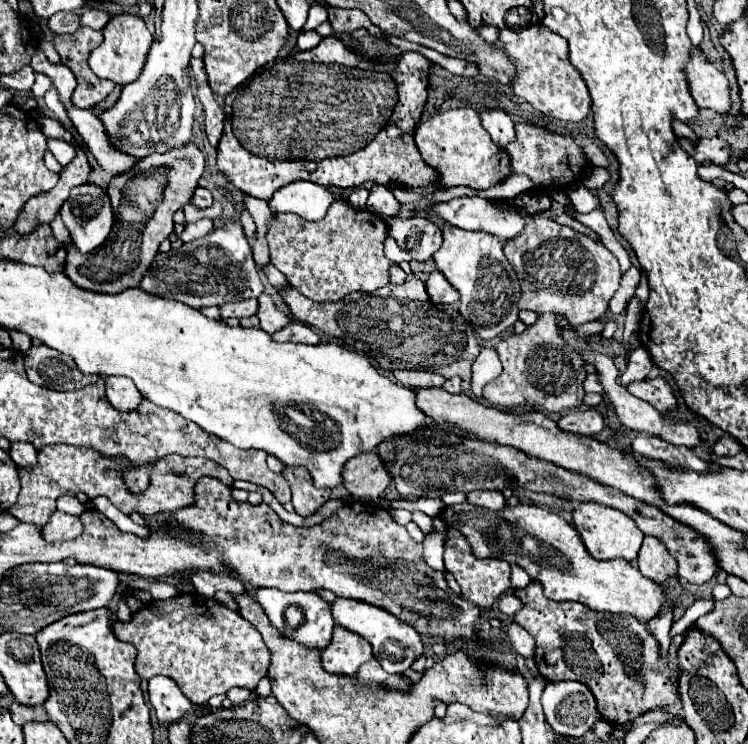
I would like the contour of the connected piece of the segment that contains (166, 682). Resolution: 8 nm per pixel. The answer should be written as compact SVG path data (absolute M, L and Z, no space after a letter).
M164 675L148 681L148 697L160 723L176 723L184 713L192 711L192 703L178 691L174 679L166 679Z

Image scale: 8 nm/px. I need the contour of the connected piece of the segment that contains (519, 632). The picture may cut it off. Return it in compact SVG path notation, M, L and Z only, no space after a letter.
M514 621L508 623L506 635L508 635L508 641L510 641L510 645L516 653L520 653L522 657L532 657L534 655L534 639L520 625L516 625Z

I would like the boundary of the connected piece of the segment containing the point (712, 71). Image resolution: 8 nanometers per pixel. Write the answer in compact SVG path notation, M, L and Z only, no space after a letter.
M692 47L692 61L686 65L686 79L692 91L692 97L700 107L714 109L718 113L728 113L732 107L728 77L722 69L712 63L702 61Z

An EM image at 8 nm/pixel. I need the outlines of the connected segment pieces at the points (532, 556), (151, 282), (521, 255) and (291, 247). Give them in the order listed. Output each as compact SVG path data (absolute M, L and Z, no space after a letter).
M462 503L462 505L454 505L454 511L444 511L442 519L446 519L446 523L450 527L460 529L464 533L464 537L470 539L470 545L472 545L476 557L496 557L496 559L504 559L508 563L518 563L534 581L542 583L544 595L552 601L578 601L594 611L632 615L640 623L648 623L650 619L656 619L664 609L676 607L674 601L662 589L662 585L646 579L626 559L596 561L586 551L578 531L574 531L574 527L570 523L566 523L560 515L554 515L542 507L514 505L514 507L504 507L502 511L488 511L488 509L474 507L470 503Z
M234 217L224 219L222 227L212 229L196 241L184 243L180 249L158 253L140 281L140 287L152 295L176 299L194 309L260 297L264 293L264 285L252 257L252 247L242 231L242 225Z
M528 219L520 235L504 241L504 255L514 267L522 287L518 307L534 313L562 313L574 325L602 317L608 301L620 287L618 259L600 241L592 241L554 219Z
M338 197L330 209L328 215L322 221L306 221L294 213L276 213L272 215L268 223L268 247L270 247L270 261L276 269L280 269L290 285L298 289L302 295L306 295L312 301L318 303L334 303L350 295L352 291L364 291L374 293L376 289L388 285L388 267L392 261L384 257L382 243L386 239L386 223L382 217L374 215L368 209L352 209L346 201L346 197Z

